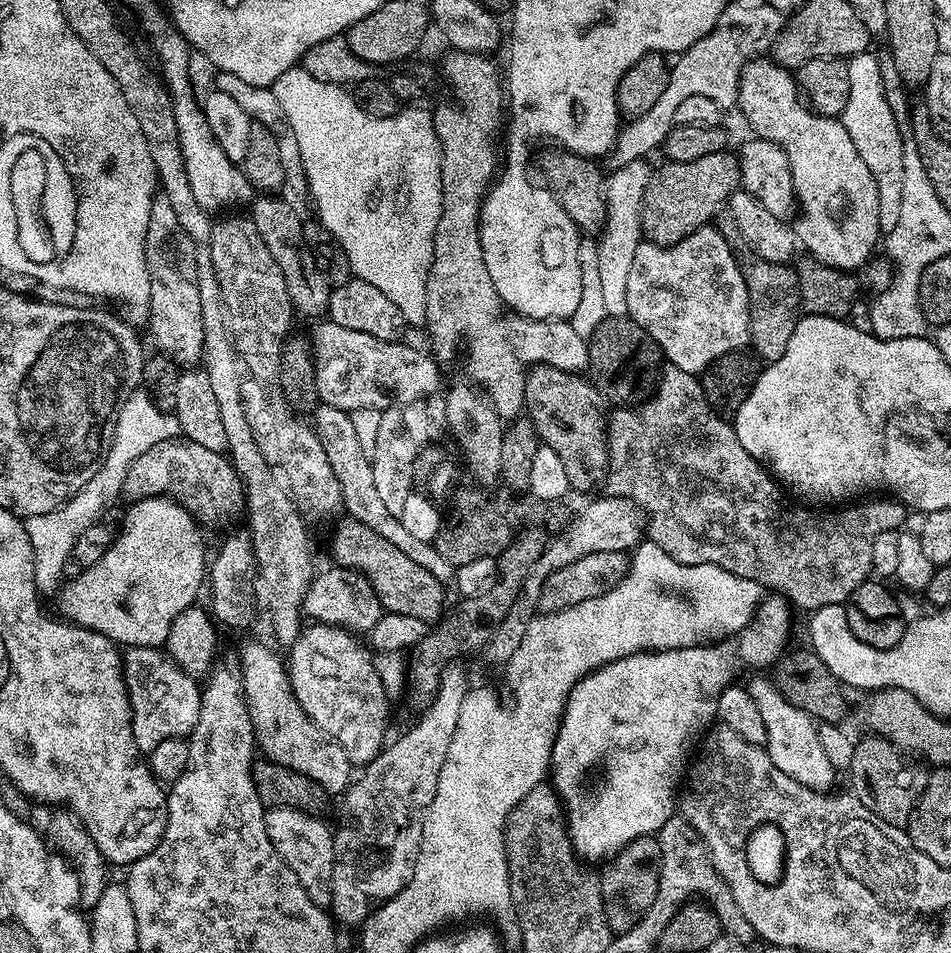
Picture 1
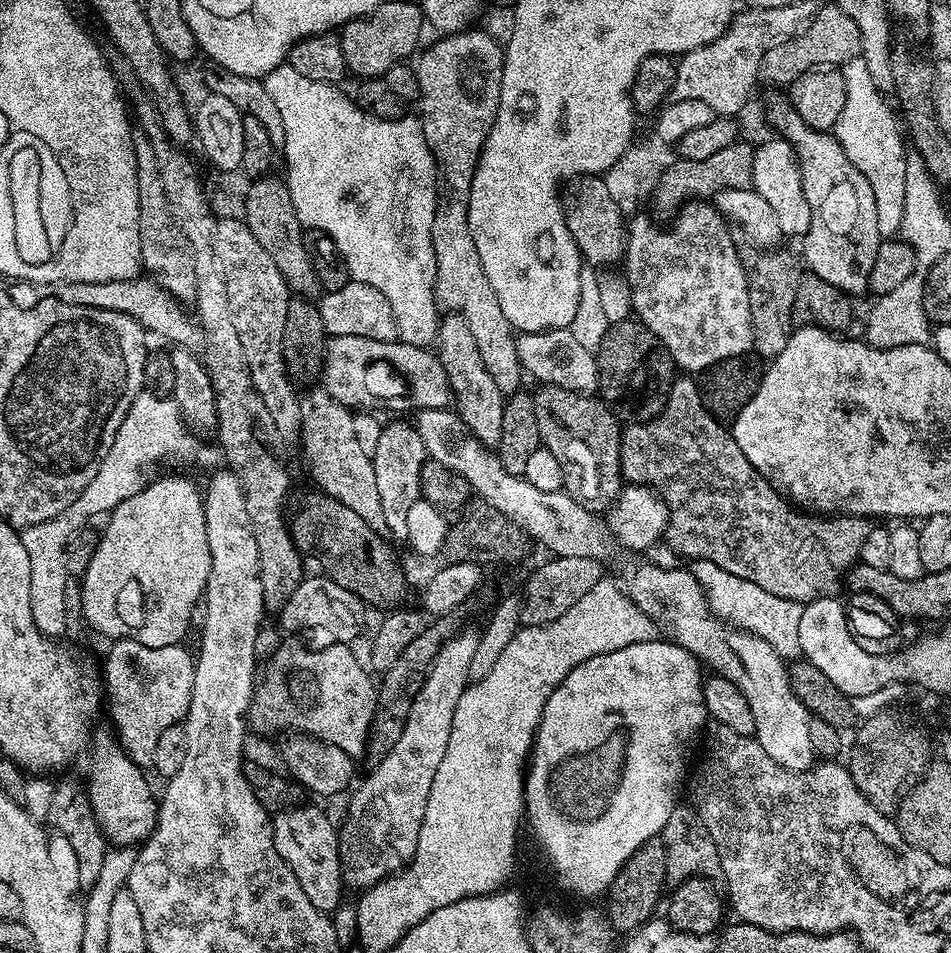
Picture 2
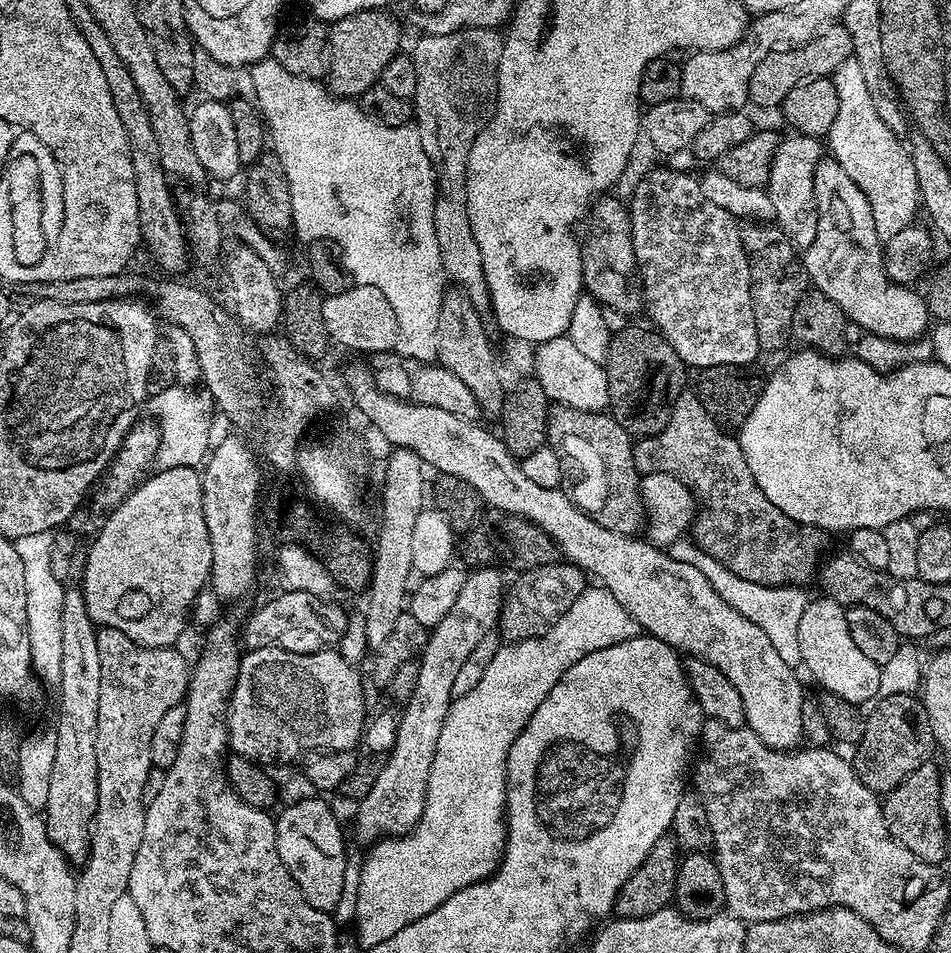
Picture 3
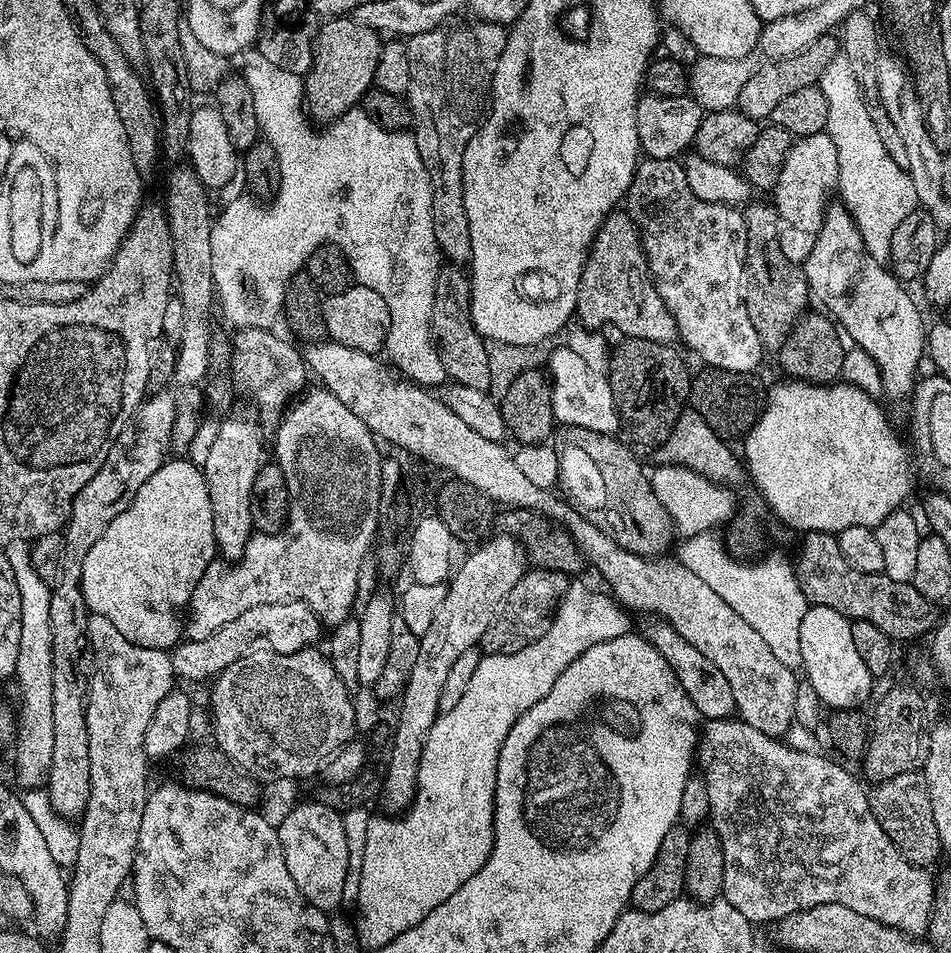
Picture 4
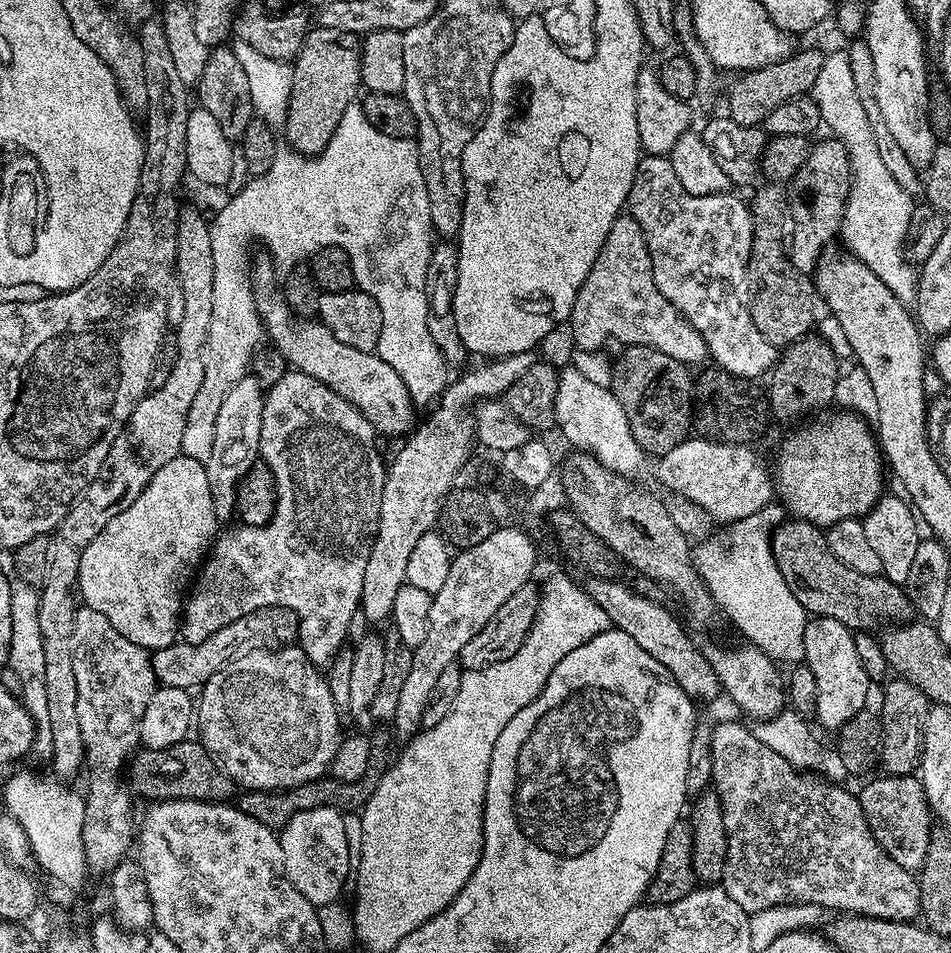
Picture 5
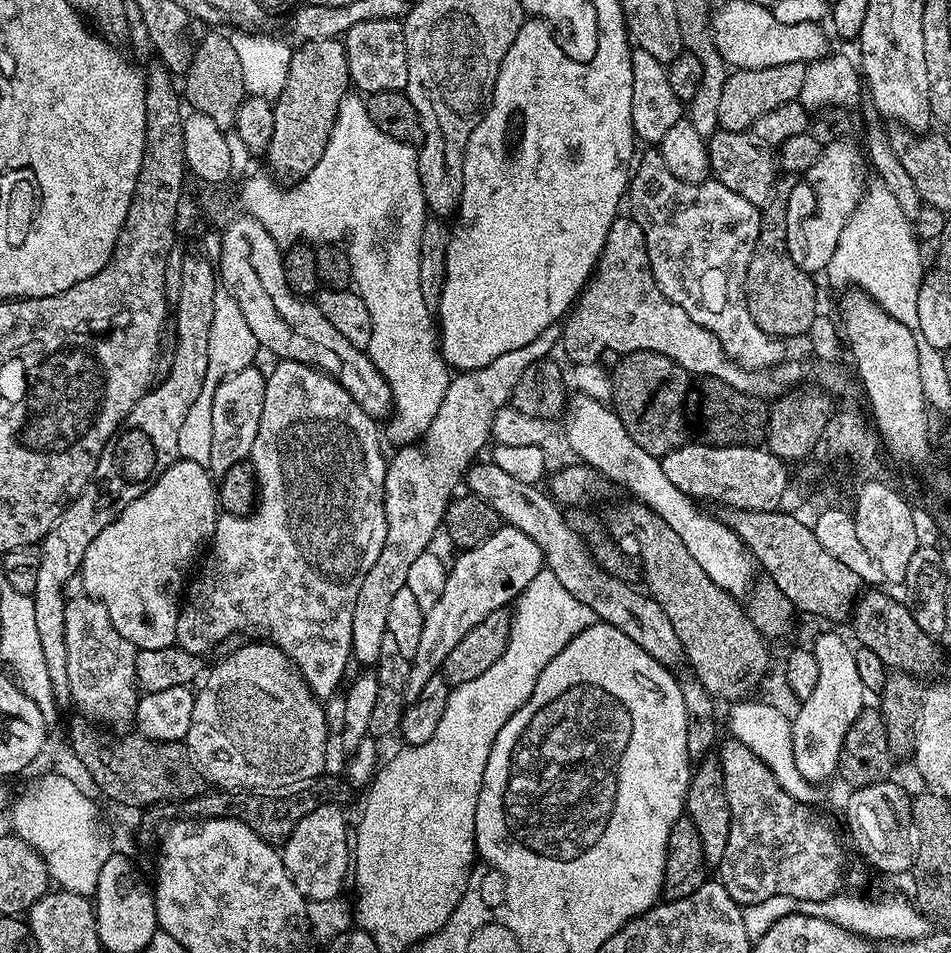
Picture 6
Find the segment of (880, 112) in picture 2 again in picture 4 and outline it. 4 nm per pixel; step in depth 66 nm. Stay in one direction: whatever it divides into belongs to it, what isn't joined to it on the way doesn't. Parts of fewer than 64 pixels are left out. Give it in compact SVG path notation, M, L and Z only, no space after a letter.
M838 54L822 70L818 87L826 98L827 133L838 150L838 194L848 213L854 218L862 234L864 248L874 259L887 261L891 254L890 242L894 230L906 216L918 208L914 182L910 174L886 150L878 129L874 127L874 118L866 111L866 102L854 78L854 69L850 58Z

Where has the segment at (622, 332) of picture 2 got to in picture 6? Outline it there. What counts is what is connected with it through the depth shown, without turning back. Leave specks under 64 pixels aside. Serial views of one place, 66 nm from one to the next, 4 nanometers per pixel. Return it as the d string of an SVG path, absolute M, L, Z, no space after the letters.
M626 352L611 369L614 411L626 426L626 434L646 454L663 458L686 443L684 436L684 403L688 400L690 373L678 362L653 352Z

